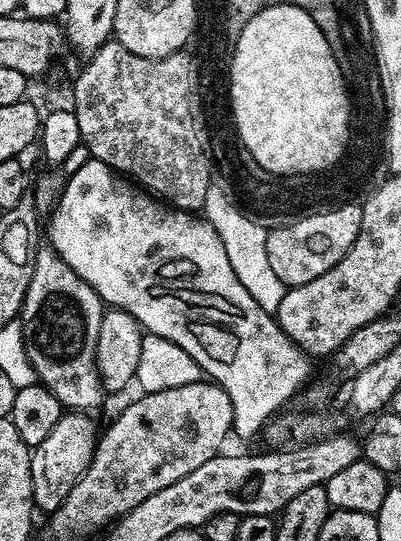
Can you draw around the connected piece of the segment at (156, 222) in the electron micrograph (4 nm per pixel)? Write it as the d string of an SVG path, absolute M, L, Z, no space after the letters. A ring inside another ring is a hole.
M90 160L65 180L64 192L61 193L56 207L51 210L49 217L52 218L48 221L48 237L52 240L50 245L56 256L61 257L79 277L86 279L86 283L90 283L90 287L94 287L94 291L105 306L121 309L134 315L134 319L140 324L141 329L174 343L183 356L185 353L186 356L192 357L193 363L198 368L204 369L205 378L211 379L222 387L222 391L229 396L233 405L231 432L251 442L255 433L257 436L269 420L275 418L285 408L283 405L296 392L297 396L309 384L310 378L313 376L313 374L311 375L311 363L313 364L313 362L310 360L309 354L299 349L286 335L286 331L282 331L275 316L267 313L262 307L258 307L258 303L254 303L254 295L250 295L250 291L246 291L246 287L242 287L242 283L238 283L238 275L234 275L234 267L230 267L230 258L226 256L226 247L222 247L222 239L218 239L218 231L214 231L212 224L205 221L203 216L186 209L174 209L143 188L137 187L129 178L117 173L106 163Z

